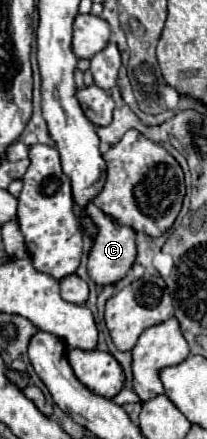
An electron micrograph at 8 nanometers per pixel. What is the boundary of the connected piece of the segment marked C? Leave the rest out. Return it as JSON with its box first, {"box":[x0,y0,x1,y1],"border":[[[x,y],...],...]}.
{"box":[87,203,137,285],"border":[[[93,203],[87,205],[87,215],[95,221],[99,233],[97,237],[93,239],[93,249],[91,249],[91,255],[89,255],[89,277],[97,283],[97,285],[115,285],[119,283],[131,269],[135,257],[137,257],[137,233],[135,229],[127,227],[127,225],[119,225],[115,223],[109,215],[105,215],[101,209],[97,209]]]}

